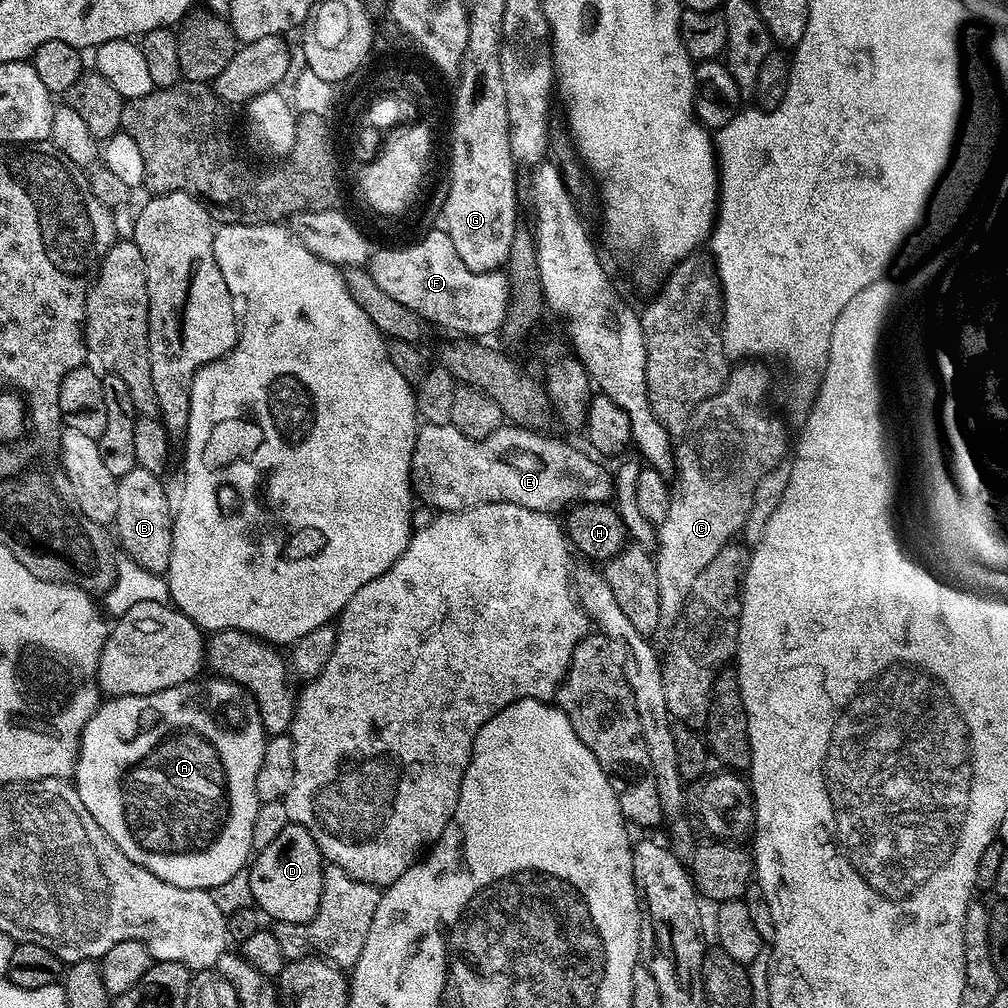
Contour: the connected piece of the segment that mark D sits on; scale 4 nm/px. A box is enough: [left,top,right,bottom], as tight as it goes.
[247,823,324,924]

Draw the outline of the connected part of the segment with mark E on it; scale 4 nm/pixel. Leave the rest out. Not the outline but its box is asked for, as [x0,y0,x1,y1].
[410,422,613,513]

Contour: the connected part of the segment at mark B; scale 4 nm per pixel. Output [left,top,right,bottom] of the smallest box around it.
[114,467,174,574]

